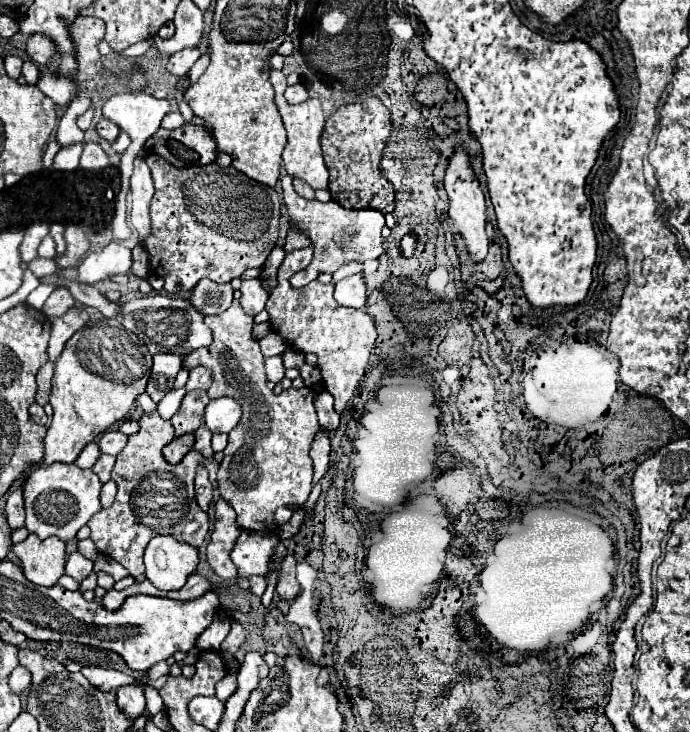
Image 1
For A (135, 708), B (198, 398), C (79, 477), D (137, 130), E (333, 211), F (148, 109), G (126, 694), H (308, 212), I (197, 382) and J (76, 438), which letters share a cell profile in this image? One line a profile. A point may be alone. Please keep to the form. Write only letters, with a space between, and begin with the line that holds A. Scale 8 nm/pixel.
A G
B
C
D F
E H
I
J

